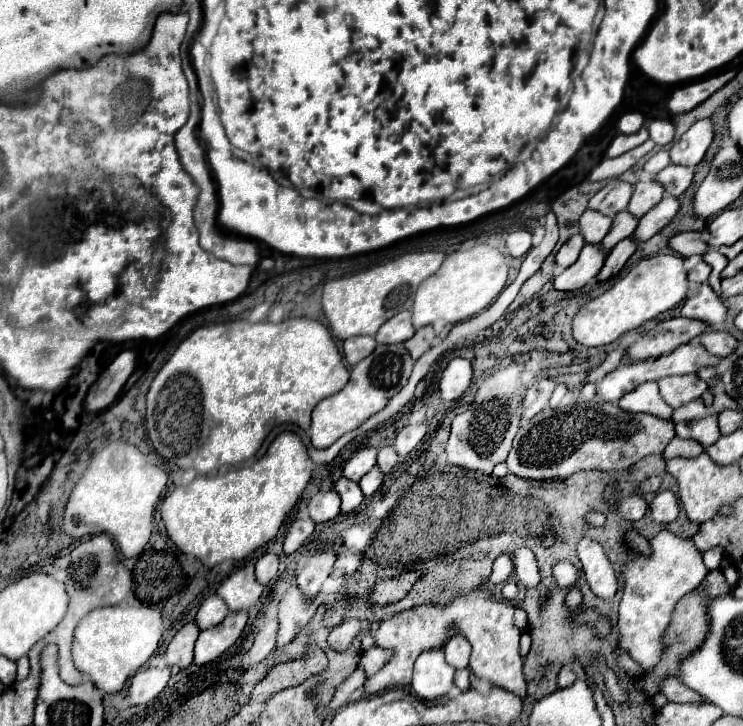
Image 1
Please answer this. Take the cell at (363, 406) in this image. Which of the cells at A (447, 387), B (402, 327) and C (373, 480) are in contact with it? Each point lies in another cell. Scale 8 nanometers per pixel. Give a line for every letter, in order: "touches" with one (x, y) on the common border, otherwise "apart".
A: apart
B: touches (390, 342)
C: apart

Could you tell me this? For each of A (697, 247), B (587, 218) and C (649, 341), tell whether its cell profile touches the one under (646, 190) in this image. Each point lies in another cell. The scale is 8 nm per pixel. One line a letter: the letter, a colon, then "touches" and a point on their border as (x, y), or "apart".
A: apart
B: apart
C: apart

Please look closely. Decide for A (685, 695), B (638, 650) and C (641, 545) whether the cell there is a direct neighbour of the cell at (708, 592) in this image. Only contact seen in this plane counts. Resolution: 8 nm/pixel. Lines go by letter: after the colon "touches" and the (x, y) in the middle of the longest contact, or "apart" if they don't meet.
A: touches (664, 678)
B: touches (670, 620)
C: apart

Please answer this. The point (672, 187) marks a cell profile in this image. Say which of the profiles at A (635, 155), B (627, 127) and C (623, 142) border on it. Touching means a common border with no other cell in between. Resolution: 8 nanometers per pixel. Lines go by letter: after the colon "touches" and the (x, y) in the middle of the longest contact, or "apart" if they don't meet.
A: apart
B: apart
C: apart

